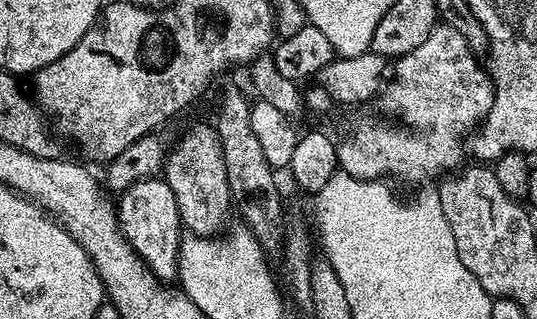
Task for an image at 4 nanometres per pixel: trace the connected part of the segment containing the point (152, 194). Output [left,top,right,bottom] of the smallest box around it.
[116,176,182,284]

